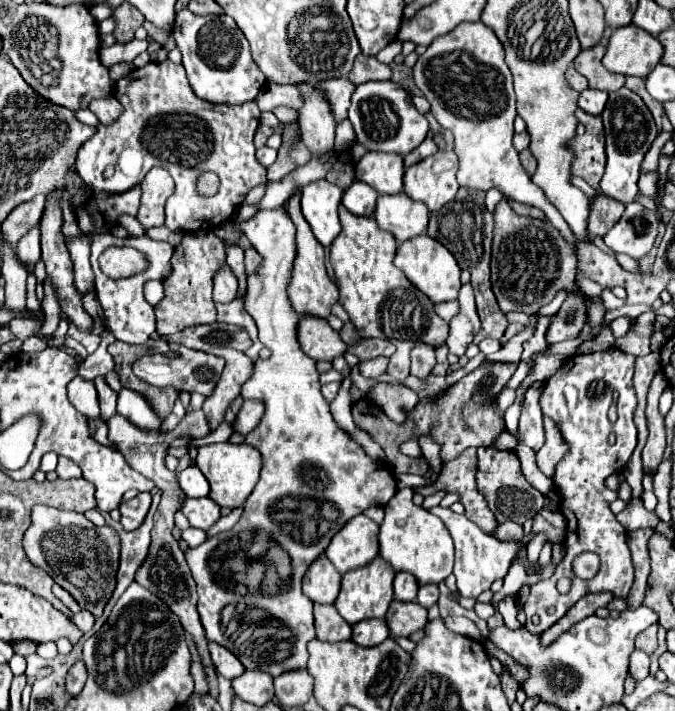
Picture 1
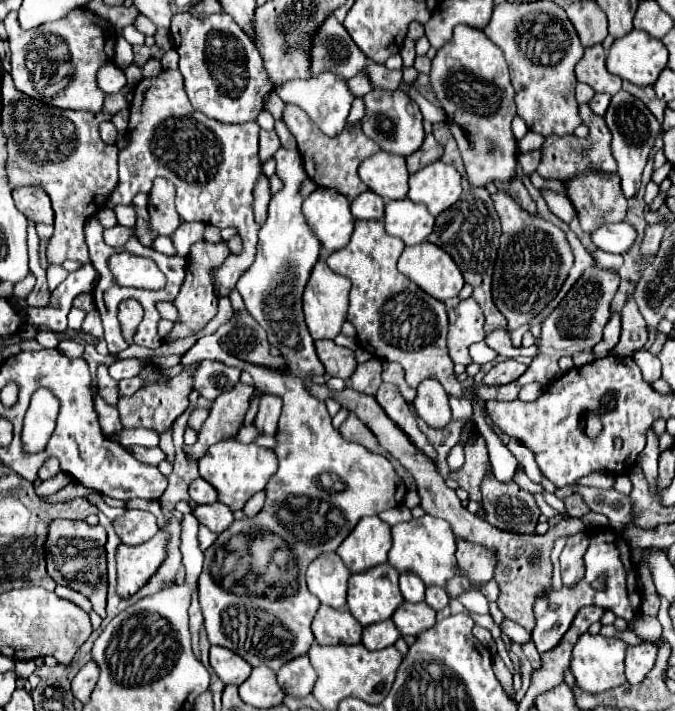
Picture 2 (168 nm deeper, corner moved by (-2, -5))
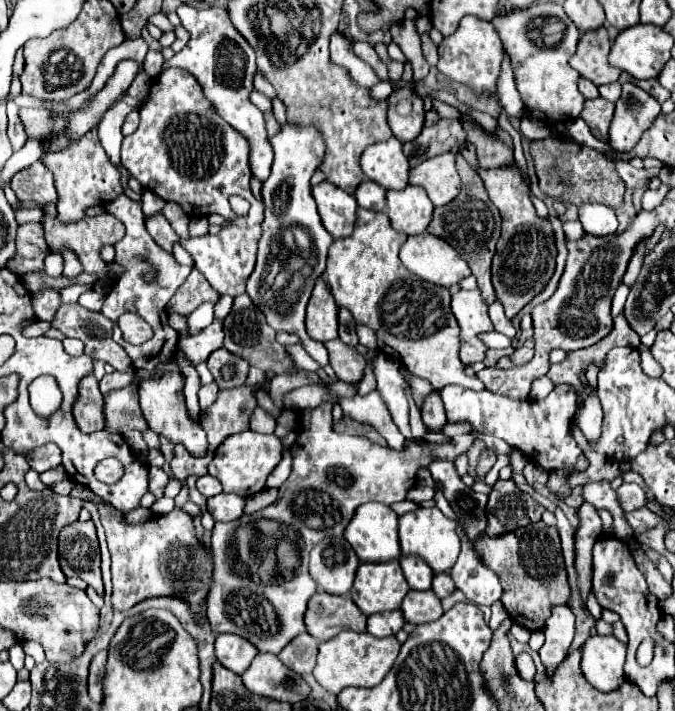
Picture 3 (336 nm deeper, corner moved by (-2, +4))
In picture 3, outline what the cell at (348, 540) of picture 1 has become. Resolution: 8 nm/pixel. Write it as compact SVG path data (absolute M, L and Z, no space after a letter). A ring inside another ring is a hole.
M365 503L355 511L355 517L345 529L345 539L353 545L353 551L361 561L391 561L399 559L399 537L397 537L397 515L383 503Z

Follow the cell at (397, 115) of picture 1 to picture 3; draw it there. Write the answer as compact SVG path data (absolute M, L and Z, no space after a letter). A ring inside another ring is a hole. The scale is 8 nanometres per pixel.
M399 89L389 95L389 113L387 121L393 131L393 137L401 143L409 143L419 137L423 129L423 99L409 89Z

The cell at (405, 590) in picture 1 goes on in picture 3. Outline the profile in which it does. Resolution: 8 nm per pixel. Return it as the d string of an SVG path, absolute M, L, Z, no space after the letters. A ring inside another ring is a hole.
M415 555L401 557L401 569L403 569L405 579L411 589L419 589L419 591L431 589L433 571L429 565L425 565L425 561L421 557L415 557Z

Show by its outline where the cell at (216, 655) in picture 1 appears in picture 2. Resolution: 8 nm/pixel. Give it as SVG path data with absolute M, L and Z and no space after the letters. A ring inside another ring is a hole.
M211 646L211 666L225 684L239 686L251 674L251 666L239 654L221 646Z

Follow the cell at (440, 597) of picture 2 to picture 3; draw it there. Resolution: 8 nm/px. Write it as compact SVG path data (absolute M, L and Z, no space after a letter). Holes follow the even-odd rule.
M437 573L437 575L433 577L433 587L431 587L431 591L433 591L439 599L443 599L443 597L447 597L449 593L455 591L455 585L453 585L453 581L451 581L451 577L449 577L447 573Z

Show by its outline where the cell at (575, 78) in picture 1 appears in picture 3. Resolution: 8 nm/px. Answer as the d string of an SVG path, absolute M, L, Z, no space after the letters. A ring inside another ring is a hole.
M579 79L579 91L583 93L583 97L585 99L595 99L597 95L599 95L599 91L597 91L597 85L595 83L591 83L589 79Z

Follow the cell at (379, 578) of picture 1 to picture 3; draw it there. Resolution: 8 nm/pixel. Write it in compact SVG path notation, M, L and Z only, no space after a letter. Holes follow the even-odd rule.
M397 559L385 563L361 563L349 597L365 615L399 609L409 585Z

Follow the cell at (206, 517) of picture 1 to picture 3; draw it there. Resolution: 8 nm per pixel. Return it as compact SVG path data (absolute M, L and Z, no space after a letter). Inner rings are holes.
M219 493L207 499L207 511L215 521L233 521L243 515L245 499L233 493Z

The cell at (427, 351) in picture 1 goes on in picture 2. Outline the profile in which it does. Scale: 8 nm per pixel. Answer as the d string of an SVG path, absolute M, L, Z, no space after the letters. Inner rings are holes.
M421 382L419 396L413 402L421 420L425 420L431 428L443 428L451 422L451 408L445 390L441 390L439 382Z

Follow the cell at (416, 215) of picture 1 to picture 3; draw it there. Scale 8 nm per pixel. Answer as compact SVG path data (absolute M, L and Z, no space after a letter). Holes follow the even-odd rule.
M407 185L401 191L387 191L387 215L395 231L419 235L431 223L433 203L423 187Z

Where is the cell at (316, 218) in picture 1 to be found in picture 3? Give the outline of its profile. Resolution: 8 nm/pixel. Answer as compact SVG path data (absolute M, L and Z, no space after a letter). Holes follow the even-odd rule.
M323 181L313 187L313 197L319 207L321 221L325 229L337 237L349 237L355 227L357 201L353 195L345 193L341 187Z

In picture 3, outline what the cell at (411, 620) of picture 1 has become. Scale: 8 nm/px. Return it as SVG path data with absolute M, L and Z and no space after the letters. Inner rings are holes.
M409 591L401 603L401 611L405 621L413 625L429 623L443 615L441 601L433 591Z

